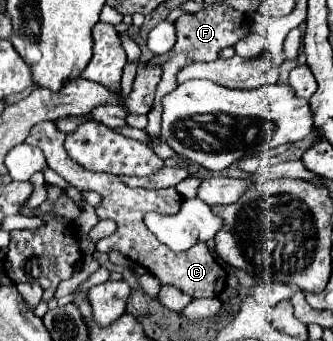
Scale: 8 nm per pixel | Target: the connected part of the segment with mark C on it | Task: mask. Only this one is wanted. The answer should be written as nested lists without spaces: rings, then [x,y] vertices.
[[[43,121],[37,123],[31,129],[31,135],[27,137],[25,143],[39,147],[45,153],[47,165],[59,173],[65,181],[69,181],[73,187],[77,187],[79,191],[95,191],[101,195],[101,203],[97,205],[97,215],[99,219],[111,219],[117,223],[117,229],[113,235],[101,239],[97,243],[97,251],[101,253],[109,253],[109,251],[119,251],[123,257],[131,259],[137,265],[143,265],[145,269],[149,269],[151,275],[155,275],[163,285],[175,285],[179,287],[183,293],[187,293],[189,297],[217,297],[227,283],[227,271],[217,265],[217,261],[211,257],[209,249],[205,243],[197,243],[195,247],[191,247],[185,253],[175,253],[171,251],[167,245],[159,243],[157,237],[145,227],[143,223],[143,215],[147,211],[161,211],[161,213],[177,213],[183,197],[173,189],[133,189],[129,185],[125,185],[119,177],[109,175],[109,173],[93,173],[87,171],[85,167],[79,167],[79,163],[75,163],[65,147],[63,147],[65,135],[55,127],[55,123],[51,121]]]

